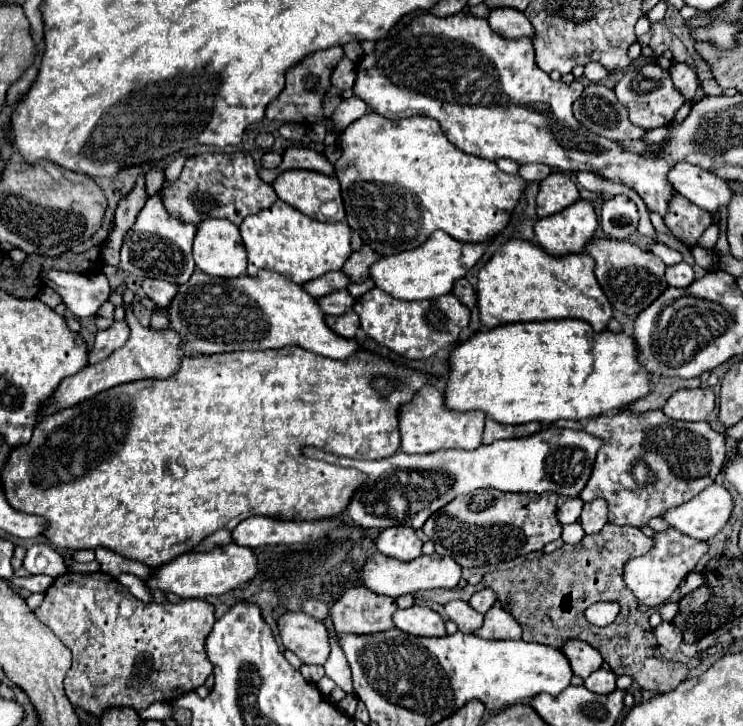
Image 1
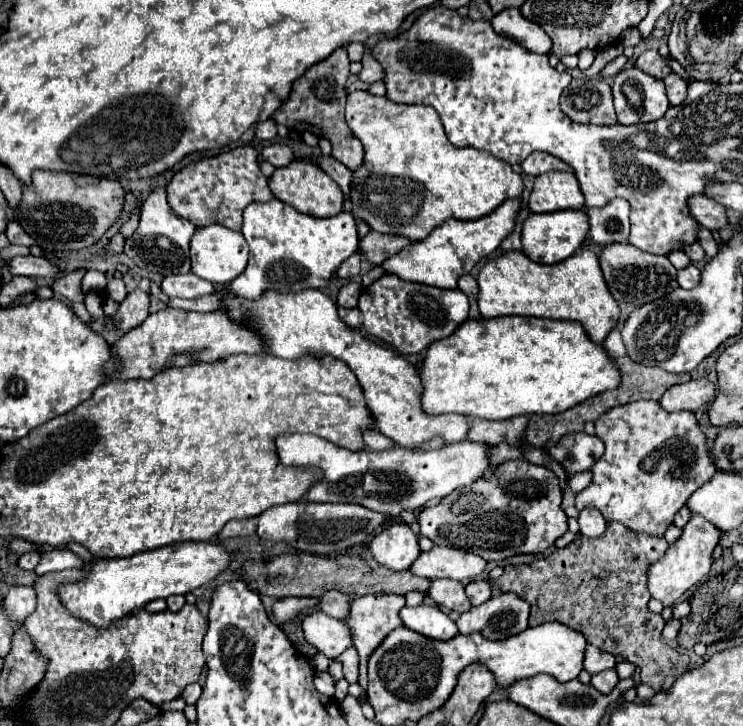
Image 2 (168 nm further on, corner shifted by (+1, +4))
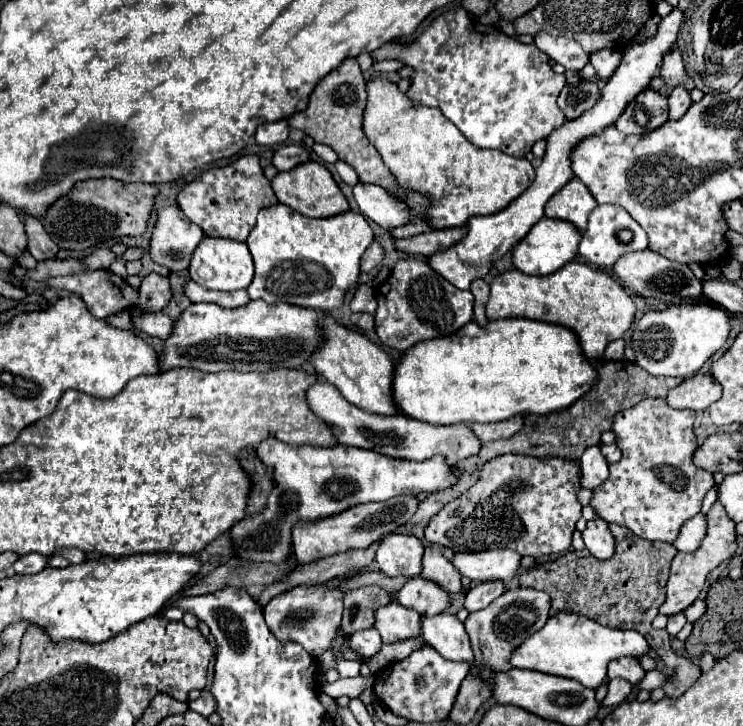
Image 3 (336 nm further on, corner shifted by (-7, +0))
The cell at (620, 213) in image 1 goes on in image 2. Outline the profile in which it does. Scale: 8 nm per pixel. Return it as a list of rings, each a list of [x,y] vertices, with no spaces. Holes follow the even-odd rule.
[[[613,199],[605,207],[585,209],[589,215],[589,237],[599,245],[625,243],[629,237],[629,201]]]

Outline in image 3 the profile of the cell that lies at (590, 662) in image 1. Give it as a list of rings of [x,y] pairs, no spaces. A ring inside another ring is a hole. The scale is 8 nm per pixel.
[[[619,657],[619,659],[611,661],[611,665],[607,669],[607,675],[609,675],[609,679],[621,677],[621,679],[627,679],[631,685],[637,685],[643,679],[645,671],[643,671],[639,659],[635,659],[635,657]]]

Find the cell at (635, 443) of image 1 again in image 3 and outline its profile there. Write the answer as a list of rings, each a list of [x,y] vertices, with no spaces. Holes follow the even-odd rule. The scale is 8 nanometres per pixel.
[[[659,397],[643,399],[639,405],[617,413],[613,421],[613,431],[617,435],[617,447],[621,449],[623,457],[619,463],[609,467],[609,477],[593,491],[591,507],[595,507],[597,515],[603,517],[607,523],[619,523],[631,529],[637,537],[643,537],[647,541],[673,543],[679,535],[681,525],[701,511],[705,493],[715,485],[713,475],[695,469],[691,461],[691,453],[697,445],[697,439],[693,435],[693,421],[695,411],[673,409],[667,405],[665,399]]]

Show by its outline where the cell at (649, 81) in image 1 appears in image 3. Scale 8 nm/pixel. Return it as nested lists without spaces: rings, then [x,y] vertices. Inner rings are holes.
[[[647,89],[647,93],[641,93],[627,105],[623,111],[623,117],[615,123],[615,127],[625,135],[641,135],[655,131],[667,121],[667,99],[659,97],[653,89]]]

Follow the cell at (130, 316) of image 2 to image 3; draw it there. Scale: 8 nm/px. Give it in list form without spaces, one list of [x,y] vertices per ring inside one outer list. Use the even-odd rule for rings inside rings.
[[[149,273],[141,281],[141,299],[139,299],[139,309],[143,313],[149,311],[161,311],[169,299],[171,299],[171,283],[169,277],[163,277],[159,273]]]

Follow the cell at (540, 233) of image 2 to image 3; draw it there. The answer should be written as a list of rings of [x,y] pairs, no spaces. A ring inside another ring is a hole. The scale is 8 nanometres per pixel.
[[[543,217],[539,223],[531,227],[531,231],[511,249],[511,263],[515,269],[527,273],[527,275],[549,275],[561,269],[565,263],[573,261],[577,257],[581,233],[567,221],[559,219],[547,219]]]

